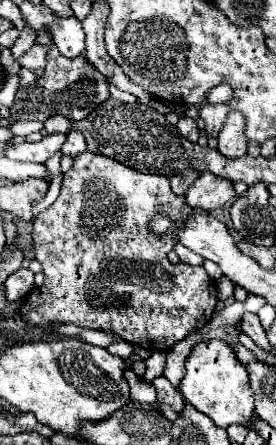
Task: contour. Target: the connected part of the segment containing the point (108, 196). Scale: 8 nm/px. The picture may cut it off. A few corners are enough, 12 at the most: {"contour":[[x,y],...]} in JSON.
{"contour":[[90,151],[32,223],[26,327],[168,351],[216,311],[186,199]]}

